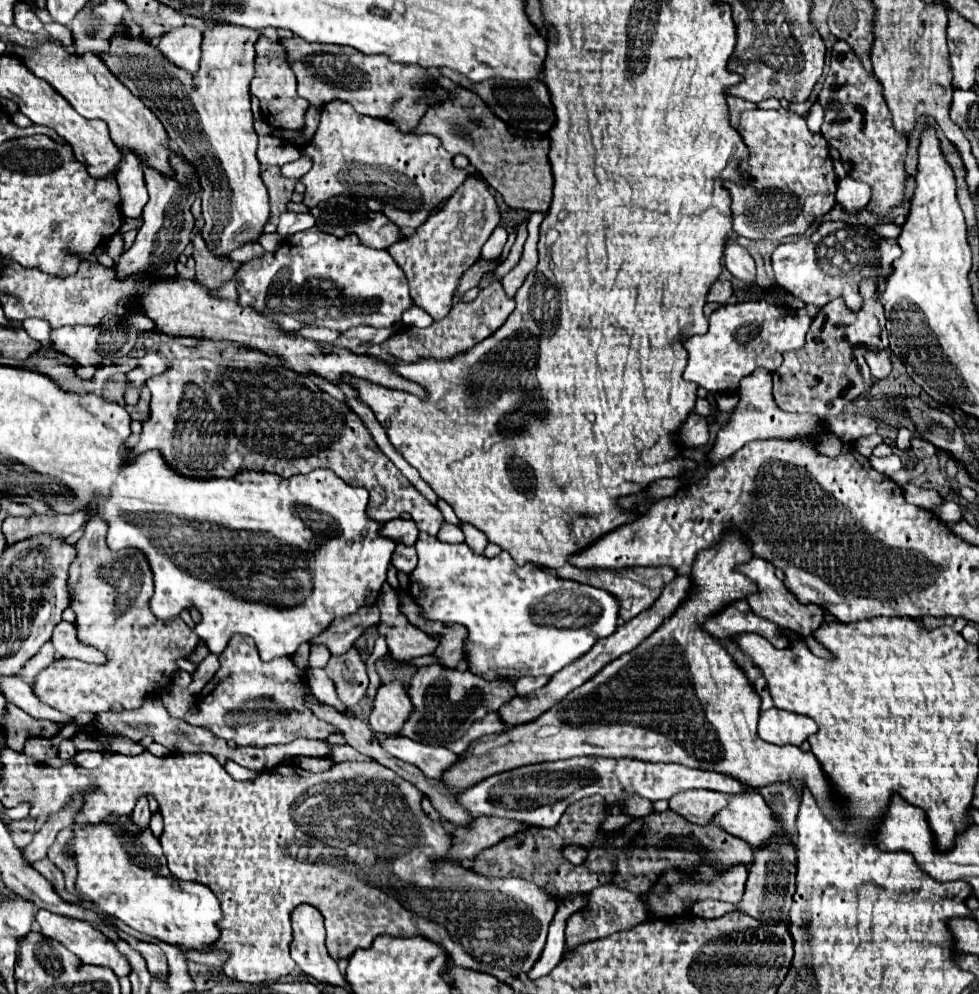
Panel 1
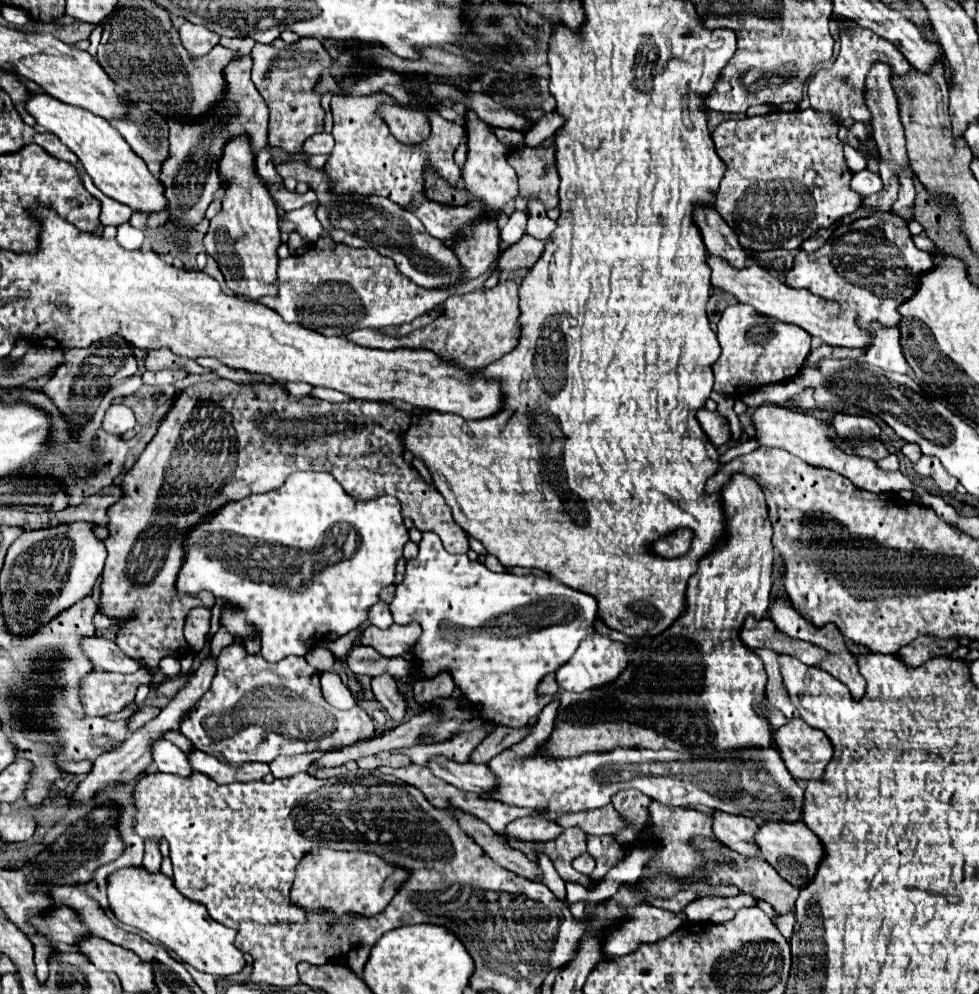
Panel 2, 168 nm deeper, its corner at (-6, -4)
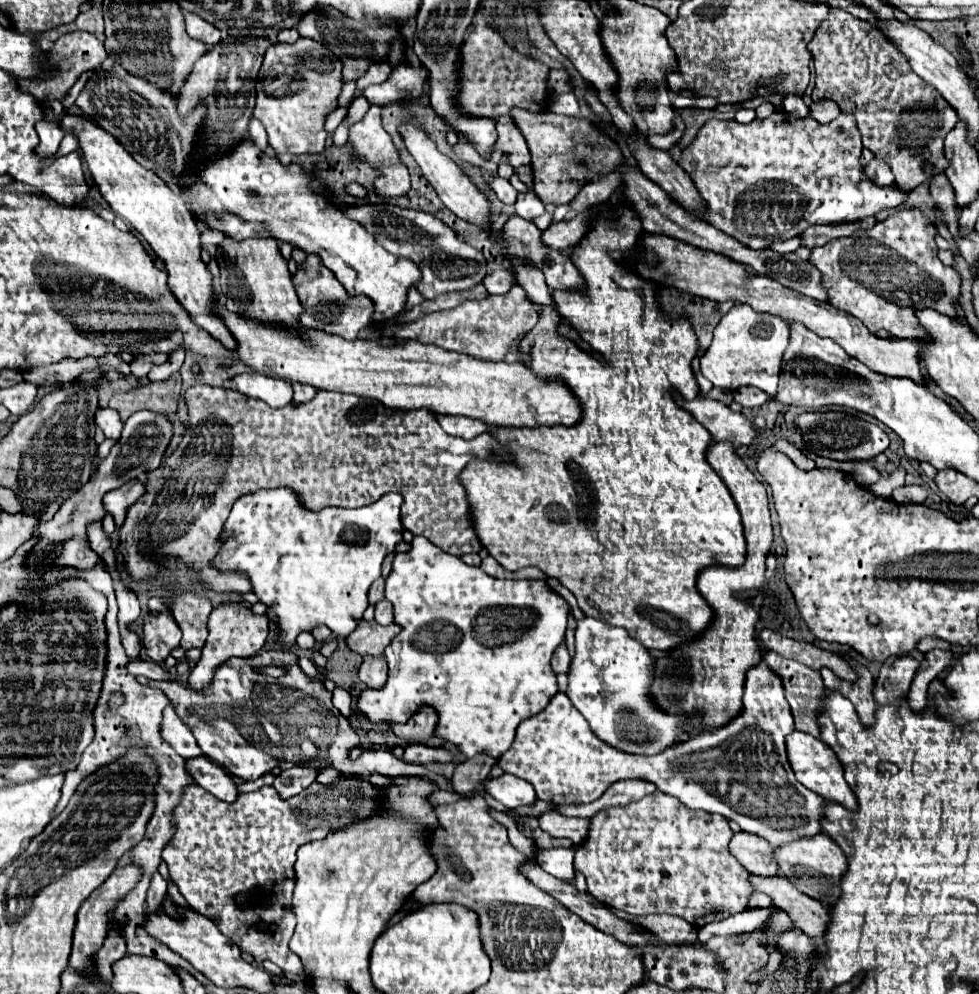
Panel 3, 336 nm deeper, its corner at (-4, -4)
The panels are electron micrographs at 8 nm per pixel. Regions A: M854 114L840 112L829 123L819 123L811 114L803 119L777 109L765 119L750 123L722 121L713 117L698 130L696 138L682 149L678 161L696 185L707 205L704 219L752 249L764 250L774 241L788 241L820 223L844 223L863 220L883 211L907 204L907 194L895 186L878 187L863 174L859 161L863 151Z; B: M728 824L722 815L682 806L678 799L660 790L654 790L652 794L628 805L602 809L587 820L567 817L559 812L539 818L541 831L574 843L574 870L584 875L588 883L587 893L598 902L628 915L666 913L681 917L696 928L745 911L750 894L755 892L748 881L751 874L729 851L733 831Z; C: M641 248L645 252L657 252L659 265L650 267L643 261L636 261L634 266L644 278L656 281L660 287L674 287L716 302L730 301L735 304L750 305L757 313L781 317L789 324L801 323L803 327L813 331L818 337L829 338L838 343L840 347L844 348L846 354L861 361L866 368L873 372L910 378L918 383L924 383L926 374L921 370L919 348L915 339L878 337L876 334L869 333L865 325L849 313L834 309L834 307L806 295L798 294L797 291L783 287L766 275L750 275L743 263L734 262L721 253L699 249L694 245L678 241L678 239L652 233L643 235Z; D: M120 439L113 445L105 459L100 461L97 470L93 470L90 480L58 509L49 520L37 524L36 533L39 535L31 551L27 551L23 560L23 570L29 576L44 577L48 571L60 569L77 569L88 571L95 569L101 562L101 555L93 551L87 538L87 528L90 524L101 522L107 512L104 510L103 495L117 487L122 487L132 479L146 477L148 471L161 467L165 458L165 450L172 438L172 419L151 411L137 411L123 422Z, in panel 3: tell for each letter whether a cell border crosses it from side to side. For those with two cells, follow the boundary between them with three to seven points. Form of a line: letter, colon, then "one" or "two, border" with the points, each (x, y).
A: one
B: two, border (587, 820), (585, 838), (575, 846)
C: one
D: one

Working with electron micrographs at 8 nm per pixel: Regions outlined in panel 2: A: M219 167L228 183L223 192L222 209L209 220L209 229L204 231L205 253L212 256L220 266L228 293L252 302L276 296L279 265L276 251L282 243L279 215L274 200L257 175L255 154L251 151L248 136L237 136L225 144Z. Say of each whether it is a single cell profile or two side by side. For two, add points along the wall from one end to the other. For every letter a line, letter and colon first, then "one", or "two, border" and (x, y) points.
A: one

